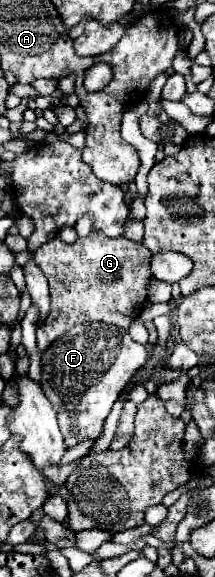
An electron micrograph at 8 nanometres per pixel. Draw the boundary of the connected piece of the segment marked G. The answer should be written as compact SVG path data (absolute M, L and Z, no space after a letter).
M92 230L86 238L78 238L74 244L66 244L58 238L42 244L34 252L34 260L50 282L52 308L44 326L38 328L40 352L44 352L56 338L72 330L76 324L98 322L98 312L102 310L110 310L104 322L118 322L124 316L128 316L130 322L136 320L148 300L146 288L152 280L148 266L150 256L152 252L144 244L124 236L110 238L102 230Z

